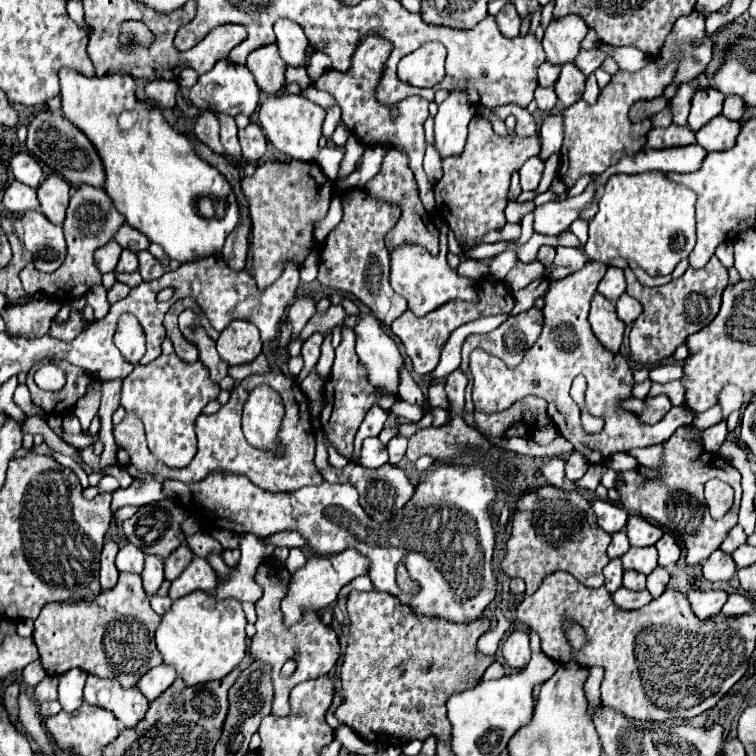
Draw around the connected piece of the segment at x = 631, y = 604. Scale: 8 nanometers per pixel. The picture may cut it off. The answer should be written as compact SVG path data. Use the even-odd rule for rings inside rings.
M619 588L617 592L611 594L613 602L623 608L623 610L637 610L641 606L645 606L647 602L653 600L653 596L647 592L647 590L641 590L641 592L633 592L633 590L627 590L627 588Z

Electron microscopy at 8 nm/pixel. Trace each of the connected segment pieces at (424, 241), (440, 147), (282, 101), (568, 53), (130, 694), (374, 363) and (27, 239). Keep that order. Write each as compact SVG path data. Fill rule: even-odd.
M389 148L389 152L385 152L385 160L381 164L379 174L373 180L369 180L365 190L367 190L369 196L385 200L389 204L397 204L401 208L401 220L385 236L387 250L399 248L401 244L419 244L419 246L427 248L433 256L437 256L437 252L439 252L439 230L435 228L429 212L425 212L425 208L423 208L423 204L419 200L415 176L413 176L413 172L411 172L411 168L407 164L407 156L399 148Z
M451 92L449 98L439 104L435 116L435 150L445 160L449 156L459 156L467 138L467 124L475 116L475 106L469 102L467 94Z
M281 94L267 98L259 108L259 124L265 132L265 136L271 140L271 144L295 158L295 160L309 160L313 162L319 156L319 138L321 138L321 124L325 120L325 110L305 98L303 94Z
M565 16L553 20L543 36L543 48L549 64L567 64L577 58L581 42L587 34L587 24L579 16Z
M93 674L87 676L85 702L113 712L125 728L133 728L149 708L149 702L139 688L125 690L117 684L117 680L105 680Z
M361 314L355 334L357 356L367 370L369 382L383 386L387 392L397 396L397 368L405 362L393 338L387 332L383 334L383 326L371 314Z
M37 210L23 214L23 242L33 254L33 262L41 272L55 272L65 260L63 228L55 226Z

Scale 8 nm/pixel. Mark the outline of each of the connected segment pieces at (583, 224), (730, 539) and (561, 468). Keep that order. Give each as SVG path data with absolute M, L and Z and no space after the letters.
M577 218L573 224L571 224L571 232L579 238L579 242L581 244L585 244L587 242L587 220L581 220L581 218Z
M735 526L735 528L729 532L729 536L723 540L721 550L727 552L727 554L731 554L737 546L741 546L741 544L745 544L745 542L747 542L747 536L745 536L743 528L741 528L741 526Z
M551 458L549 462L545 462L541 466L541 472L549 484L561 488L563 480L565 480L565 460L563 458Z

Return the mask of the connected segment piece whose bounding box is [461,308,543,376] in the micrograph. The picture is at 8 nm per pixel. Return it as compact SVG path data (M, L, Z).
M529 308L517 316L509 316L499 328L487 334L471 334L463 344L461 372L465 372L465 376L469 374L469 354L475 348L481 348L491 356L499 356L509 368L517 368L525 356L525 350L539 338L541 324L541 310Z

